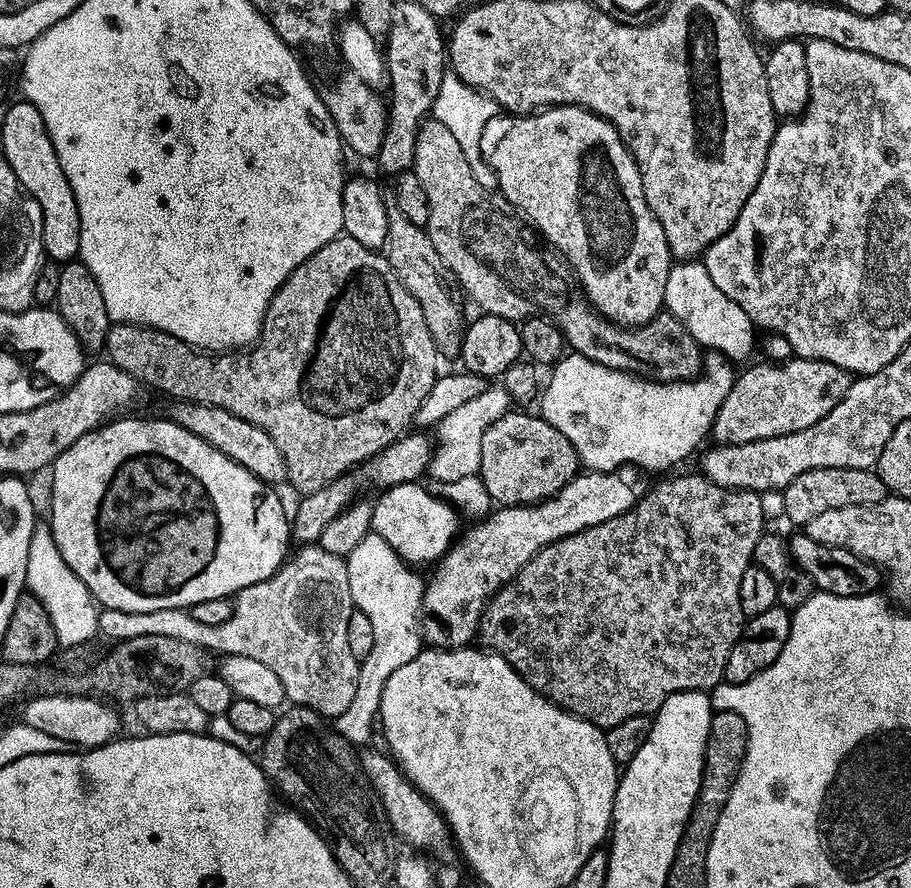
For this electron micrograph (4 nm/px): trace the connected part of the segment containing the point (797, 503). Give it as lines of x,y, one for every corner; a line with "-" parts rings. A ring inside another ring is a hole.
827,468
810,470
784,489
784,516
792,524
806,526
818,518
818,514
827,514
829,510
846,510
854,506
880,504
889,499
890,493
882,482
879,471
850,470
849,468

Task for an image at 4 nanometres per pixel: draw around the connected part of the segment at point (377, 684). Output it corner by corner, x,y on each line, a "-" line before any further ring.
369,534
360,545
358,545
357,549
352,552
352,555
347,557
348,562
348,573
350,574
350,590
352,591
350,600
353,605
356,604
360,607
360,612
362,615
368,619
368,624
372,627
372,653
368,656
368,661
365,659
360,666
360,681
358,682
358,694
354,698
353,704
350,706
350,710
346,710
346,714
342,714
341,716
335,717
334,727
337,732
340,733
341,736
346,737
348,743
353,746
361,746
360,744
368,744
372,740
372,731
377,731
378,721
380,719
380,699
382,698
382,694
384,693
384,683
387,682
390,678
394,678
394,674
398,674
402,670
402,666
406,666
409,662
414,662
414,658
418,658
422,654
422,647
420,648
420,644
422,645
422,609
424,607
424,590
425,585
423,583
416,584
416,576
411,572
410,569
407,568
406,565
400,561
401,553
397,551
395,547
391,548
390,545
387,544
386,541
383,540
383,535
380,534

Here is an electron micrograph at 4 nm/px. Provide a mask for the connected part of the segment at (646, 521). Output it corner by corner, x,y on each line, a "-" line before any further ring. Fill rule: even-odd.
702,474
695,475
676,476
673,480
662,481
657,488
656,485
649,487
644,499
632,511
602,526
594,526
590,530
579,532
576,536
567,536
549,548
543,548
516,575
516,579
492,597
480,620
479,643
487,651
502,657
539,696
545,696
563,712
568,712
571,716
580,716
584,720
589,720
595,728
605,730
622,726
626,718
655,717
674,694
711,693
725,683
726,662
730,662
730,654
734,654
734,646
742,638
746,623
742,610
742,577
748,568
753,567
754,550
766,534
765,497
759,492
739,492
733,488
723,488
710,482

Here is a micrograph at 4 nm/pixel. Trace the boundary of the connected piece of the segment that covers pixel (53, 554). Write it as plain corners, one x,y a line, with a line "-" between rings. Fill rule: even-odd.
37,523
32,535
26,588
31,595
39,598
46,614
50,614
50,622
54,622
61,649
80,648
101,635
101,609
90,594
86,582
82,582
82,578
78,578
78,574
66,566
66,558
62,558
62,550
58,550
58,542
54,542
51,523

